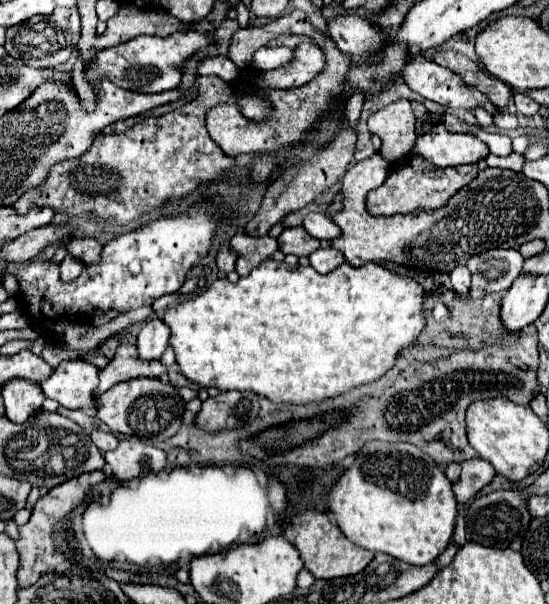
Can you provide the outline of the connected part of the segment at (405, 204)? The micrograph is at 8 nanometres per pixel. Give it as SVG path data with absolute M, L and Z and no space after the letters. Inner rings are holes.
M405 157L403 161L391 163L385 183L367 193L365 205L371 215L395 215L395 213L411 213L415 209L441 209L447 201L467 183L477 177L477 165L457 165L457 167L435 167L423 157Z

